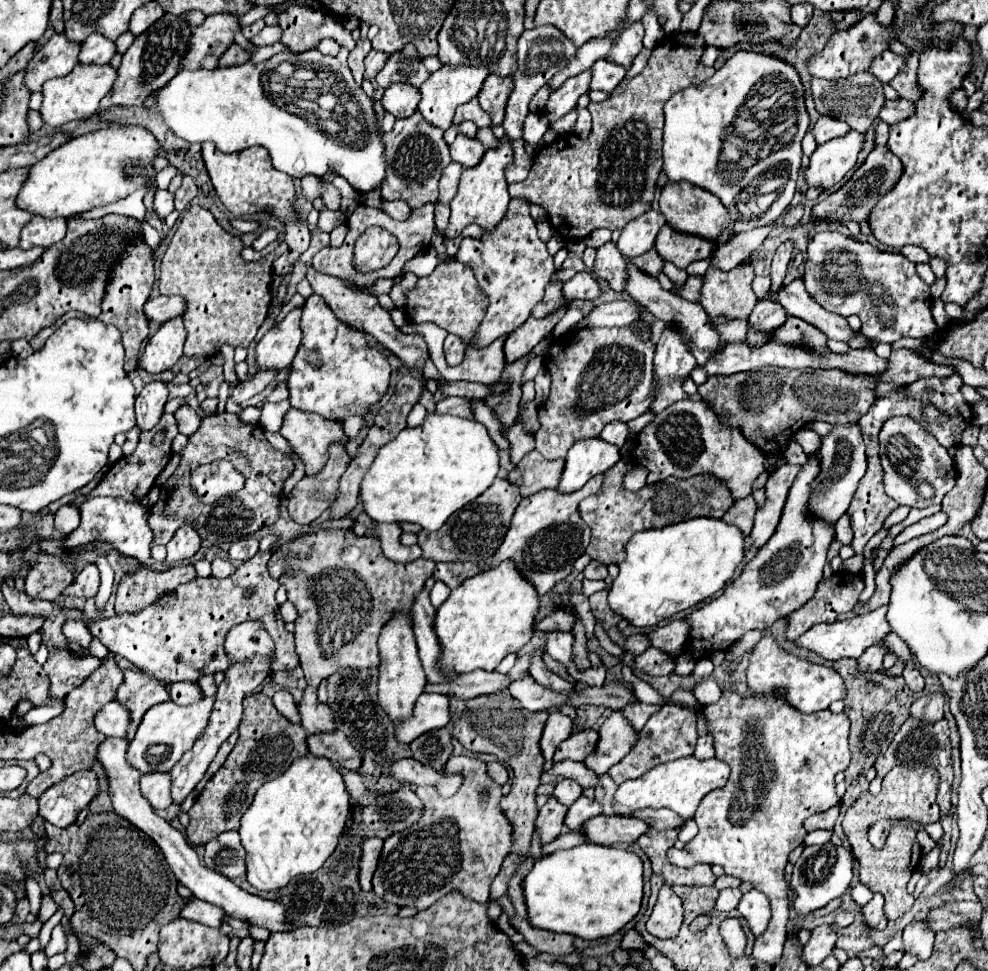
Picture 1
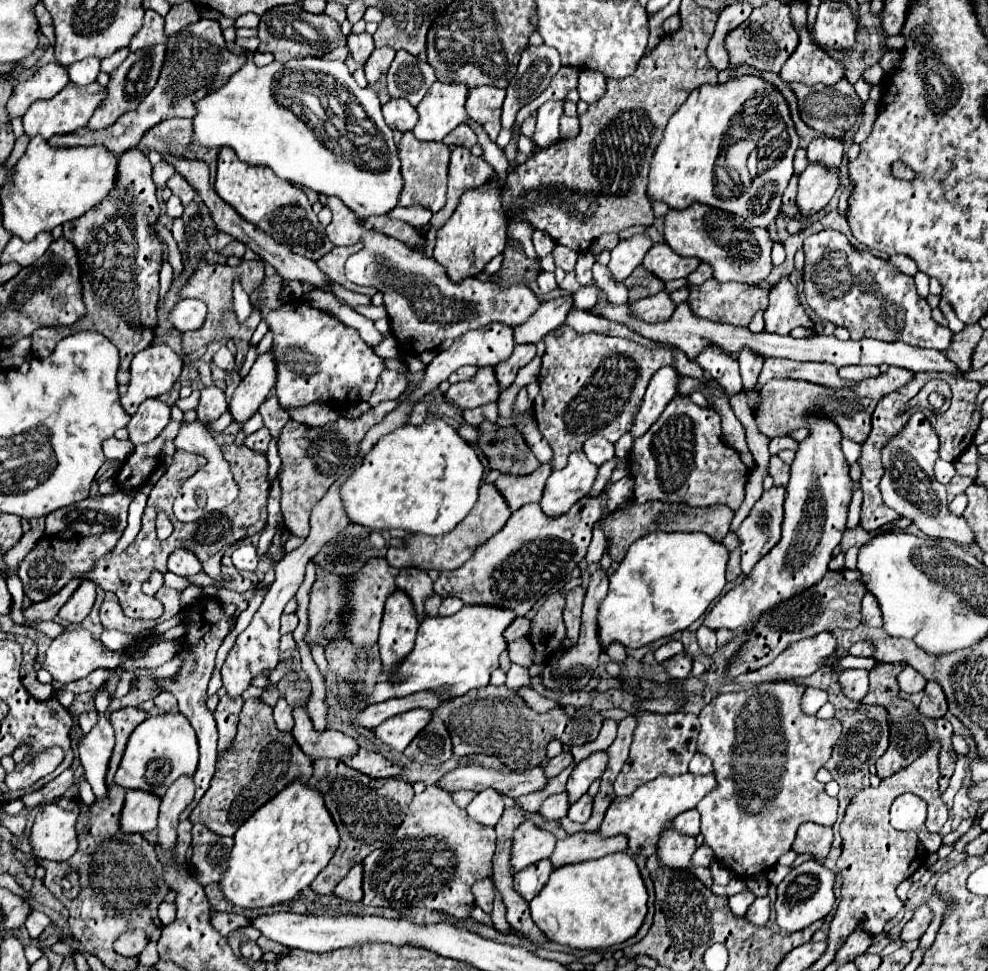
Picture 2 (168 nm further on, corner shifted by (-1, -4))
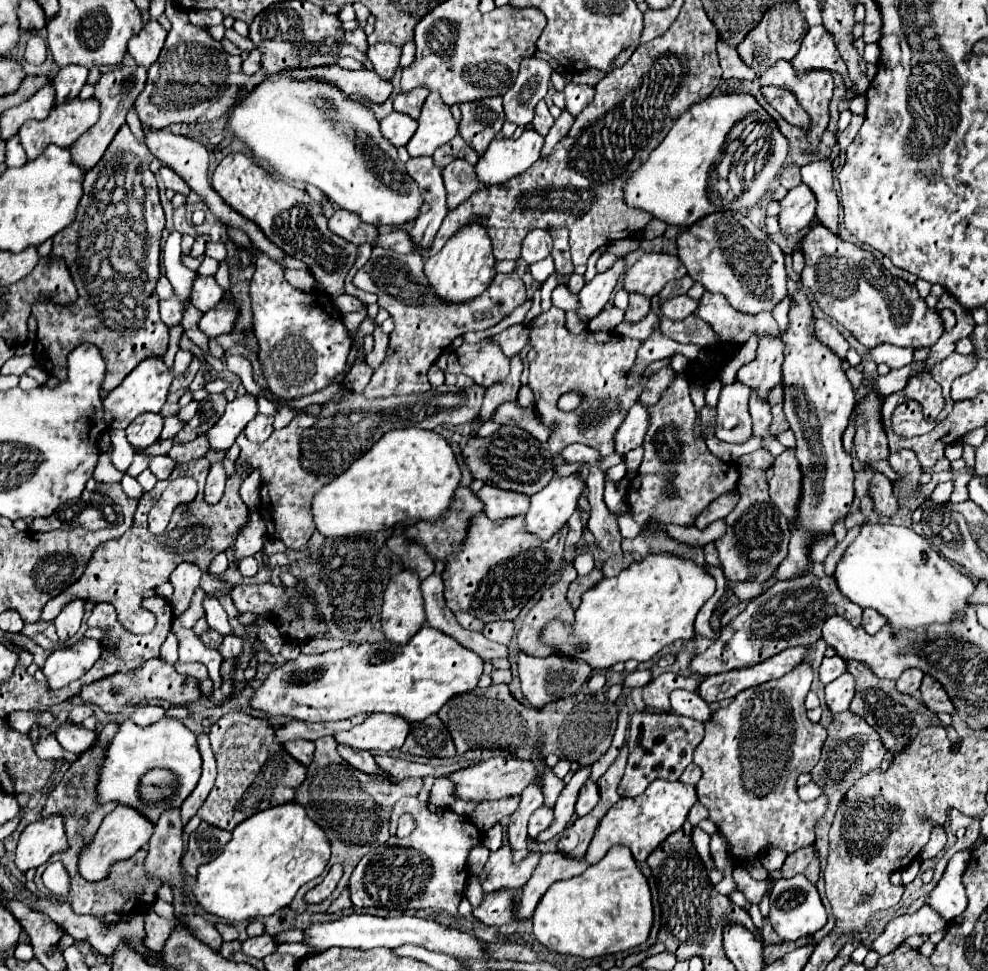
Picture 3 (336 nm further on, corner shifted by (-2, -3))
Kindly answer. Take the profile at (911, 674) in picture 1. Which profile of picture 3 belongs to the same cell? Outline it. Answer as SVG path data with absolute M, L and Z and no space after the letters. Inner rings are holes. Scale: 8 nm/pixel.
M906 669L906 671L898 677L896 687L898 687L900 693L908 693L908 695L912 695L914 691L920 689L920 685L922 685L922 677L924 677L924 671L922 671L922 669Z

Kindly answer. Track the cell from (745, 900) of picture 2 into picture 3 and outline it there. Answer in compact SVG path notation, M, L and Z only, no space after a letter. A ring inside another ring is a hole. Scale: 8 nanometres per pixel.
M738 865L738 867L734 869L732 877L734 877L738 889L744 893L744 897L748 899L750 905L752 905L752 903L760 903L762 895L764 895L766 889L770 887L768 881L756 881L756 879L752 879L750 873L746 871L746 867L742 867L742 865Z

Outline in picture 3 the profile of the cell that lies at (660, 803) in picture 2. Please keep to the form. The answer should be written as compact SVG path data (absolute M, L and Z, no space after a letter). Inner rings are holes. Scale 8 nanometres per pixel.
M666 779L654 781L642 795L638 795L634 799L628 799L628 797L620 799L602 817L602 821L594 833L594 839L584 855L586 861L598 863L614 845L626 845L632 851L636 861L646 861L646 857L670 833L678 831L684 825L686 815L696 801L698 801L698 795L696 795L694 785L688 785L682 781L666 781Z

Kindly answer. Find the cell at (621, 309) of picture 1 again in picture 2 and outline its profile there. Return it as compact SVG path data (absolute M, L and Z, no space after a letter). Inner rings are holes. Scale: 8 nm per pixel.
M659 292L655 296L649 296L649 298L643 298L635 304L631 304L631 312L649 324L669 320L669 316L673 316L675 308L677 306L673 306L667 292Z

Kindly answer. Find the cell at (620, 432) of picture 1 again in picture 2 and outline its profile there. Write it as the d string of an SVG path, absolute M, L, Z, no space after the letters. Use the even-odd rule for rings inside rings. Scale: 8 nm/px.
M601 436L591 438L589 442L583 444L583 452L589 458L589 462L593 462L595 466L605 464L607 460L613 460L615 452L613 452L613 444Z

